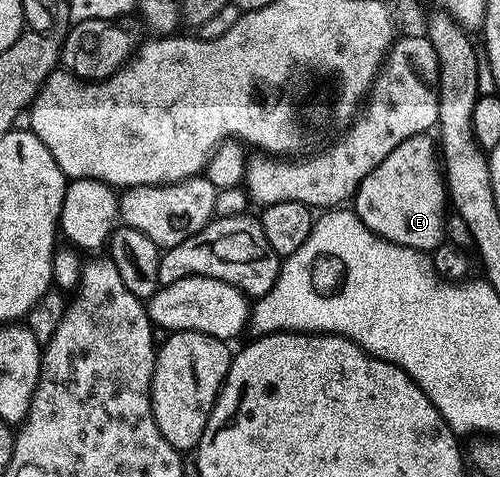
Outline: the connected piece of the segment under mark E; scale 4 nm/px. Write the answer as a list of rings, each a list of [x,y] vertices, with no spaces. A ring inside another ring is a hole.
[[[429,134],[408,137],[364,181],[352,200],[352,210],[378,235],[417,251],[433,252],[448,235],[448,192],[440,155]]]

